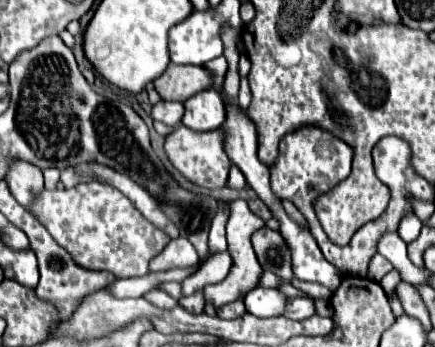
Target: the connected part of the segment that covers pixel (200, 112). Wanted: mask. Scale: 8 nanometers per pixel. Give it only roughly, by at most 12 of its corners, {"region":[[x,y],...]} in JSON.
{"region":[[214,89],[184,101],[182,123],[214,131],[226,107]]}

